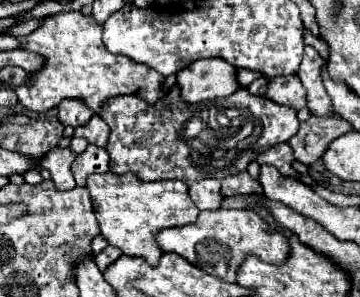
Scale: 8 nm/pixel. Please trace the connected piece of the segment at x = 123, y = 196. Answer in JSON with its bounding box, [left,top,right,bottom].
[87,173,199,265]

